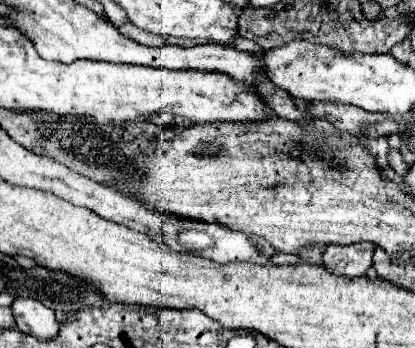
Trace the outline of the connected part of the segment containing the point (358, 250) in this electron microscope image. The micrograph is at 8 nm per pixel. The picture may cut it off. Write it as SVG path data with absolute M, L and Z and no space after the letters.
M356 242L348 246L332 246L324 248L324 266L338 276L364 276L372 266L372 254L376 246L372 242Z

